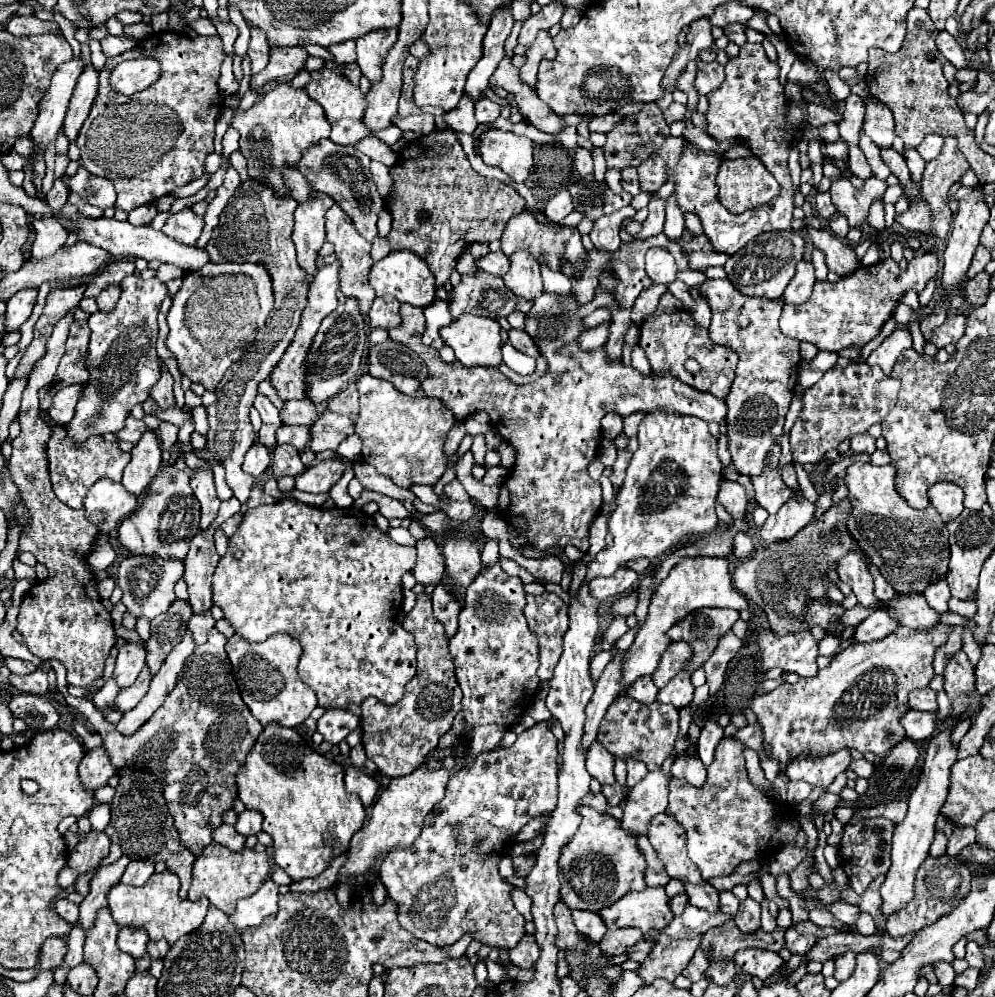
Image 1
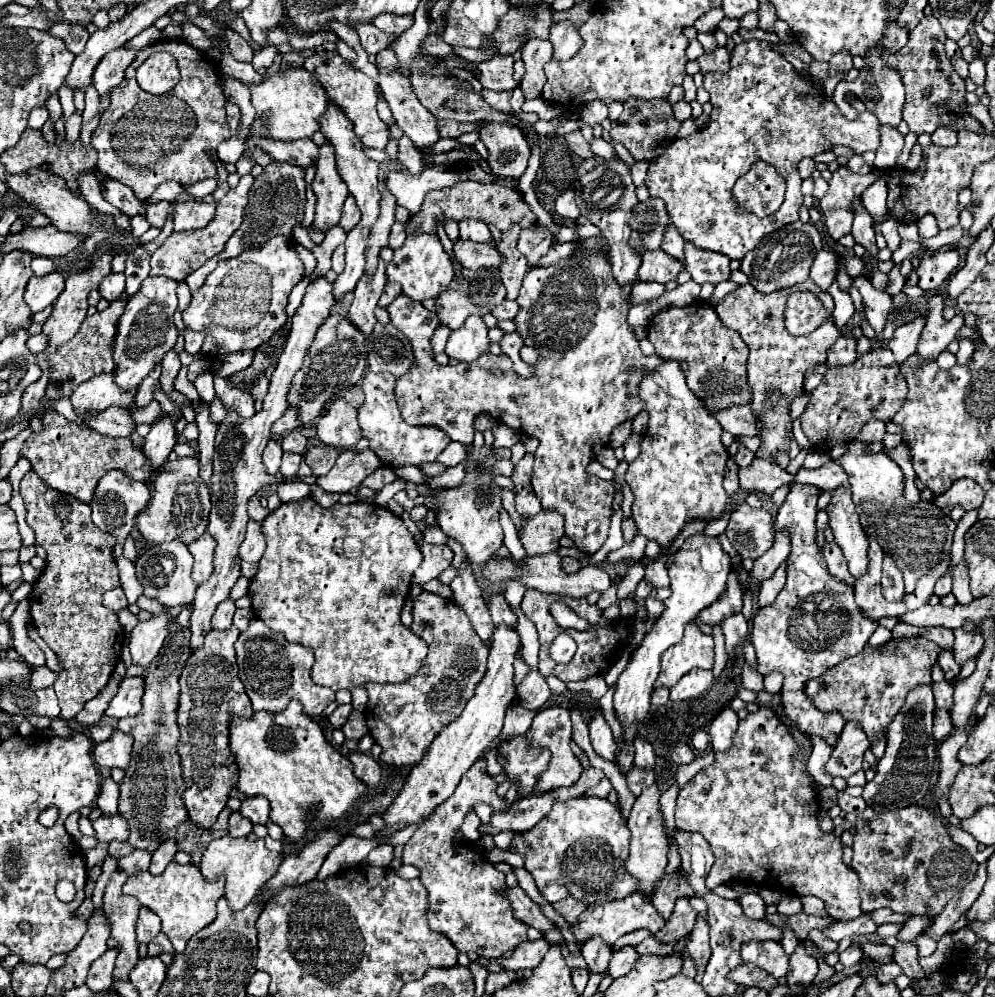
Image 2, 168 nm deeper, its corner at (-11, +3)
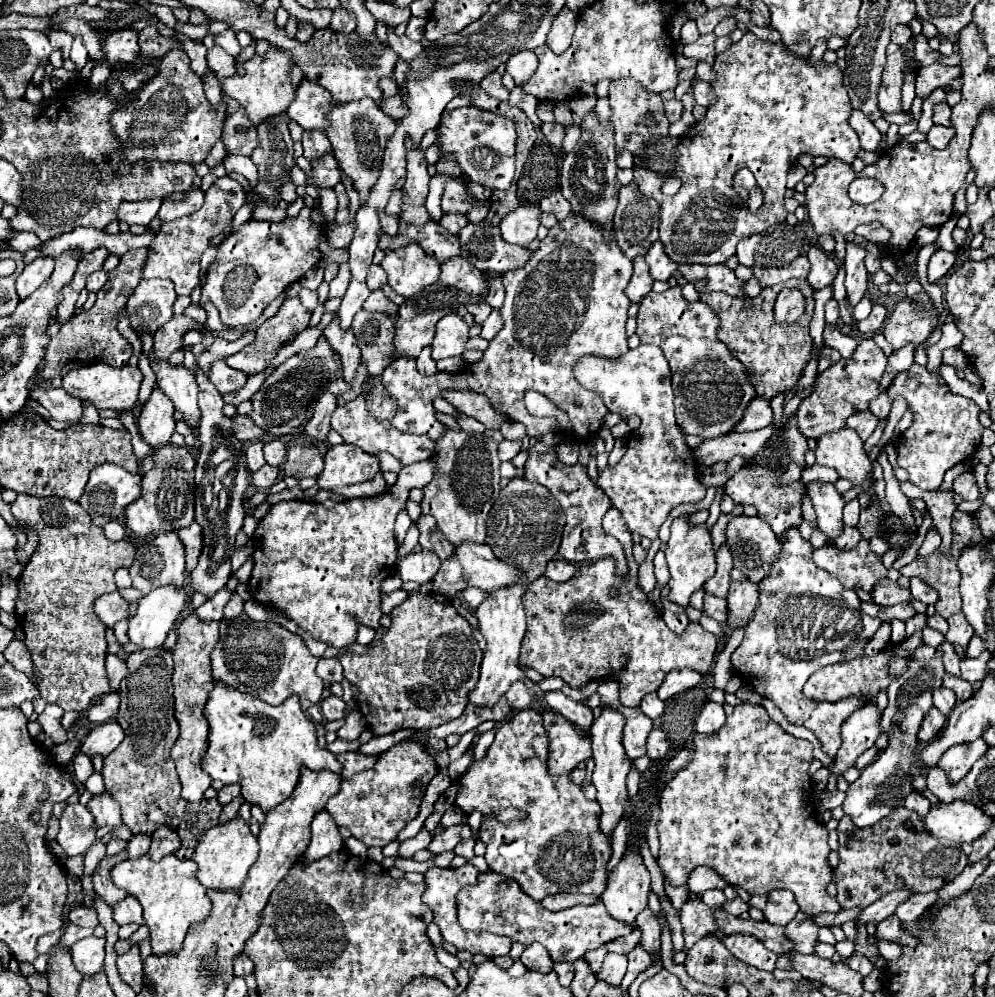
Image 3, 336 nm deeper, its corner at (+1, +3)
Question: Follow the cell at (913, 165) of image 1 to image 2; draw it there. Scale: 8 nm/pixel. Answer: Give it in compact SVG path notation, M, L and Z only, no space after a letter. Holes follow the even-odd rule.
M925 214L923 218L919 218L917 226L919 226L919 234L921 234L921 236L925 236L925 238L931 238L931 236L935 236L935 234L939 232L937 222L935 222L935 216L933 216L933 214Z

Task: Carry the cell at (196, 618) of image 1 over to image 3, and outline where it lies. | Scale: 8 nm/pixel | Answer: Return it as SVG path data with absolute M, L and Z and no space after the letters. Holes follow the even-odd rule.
M221 588L221 592L217 592L213 598L209 598L203 606L199 606L195 612L203 622L213 622L213 620L221 620L223 616L223 606L229 602L233 592L229 592L229 588Z

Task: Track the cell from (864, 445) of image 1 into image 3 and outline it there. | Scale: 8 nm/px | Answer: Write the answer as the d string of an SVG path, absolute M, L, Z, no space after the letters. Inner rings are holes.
M871 410L857 412L855 416L851 416L851 418L847 420L847 426L849 426L851 430L855 430L855 432L861 436L861 440L867 440L867 438L875 432L877 424L879 424L879 420L877 420L877 416L873 416Z

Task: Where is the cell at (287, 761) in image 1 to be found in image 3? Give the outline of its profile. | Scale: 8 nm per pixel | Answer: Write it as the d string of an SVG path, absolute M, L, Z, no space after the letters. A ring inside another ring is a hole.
M215 680L203 712L209 722L209 746L207 746L207 752L201 762L203 770L213 780L221 780L223 784L239 784L241 796L249 804L259 804L263 808L263 812L269 812L271 808L275 808L277 804L281 804L285 798L291 796L291 792L295 790L295 786L299 782L299 768L301 766L307 766L309 770L341 772L341 764L337 762L337 758L329 750L323 750L317 746L315 726L303 714L297 696L289 696L279 706L271 706L263 700L257 700L249 694L237 692L235 688L229 688L229 686L221 684L219 680Z

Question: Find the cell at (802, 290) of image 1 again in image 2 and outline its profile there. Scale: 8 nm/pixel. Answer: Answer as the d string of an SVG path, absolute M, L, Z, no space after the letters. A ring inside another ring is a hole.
M821 250L811 266L811 274L809 278L821 288L827 290L829 284L835 280L835 272L837 272L837 256L833 250Z

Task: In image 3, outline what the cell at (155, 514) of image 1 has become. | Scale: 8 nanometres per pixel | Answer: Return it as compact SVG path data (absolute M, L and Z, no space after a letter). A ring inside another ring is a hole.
M167 444L153 452L153 468L143 474L143 492L141 496L125 508L125 524L137 536L157 536L171 530L181 530L189 526L195 518L195 458L185 446Z

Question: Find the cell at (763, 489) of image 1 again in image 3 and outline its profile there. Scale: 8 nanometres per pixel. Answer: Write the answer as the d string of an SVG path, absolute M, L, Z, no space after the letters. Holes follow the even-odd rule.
M791 528L787 532L787 542L781 548L779 560L773 564L771 574L759 582L759 602L753 620L745 628L743 642L737 646L737 650L731 654L733 670L741 674L747 686L757 690L763 698L773 700L785 718L791 724L799 724L809 728L817 740L823 746L823 752L829 756L835 756L841 746L841 724L865 702L861 698L843 698L838 702L826 702L809 700L803 694L803 686L809 680L813 672L817 672L821 666L855 660L857 656L865 656L863 648L873 638L879 626L863 626L863 610L861 600L855 590L847 590L833 574L817 568L811 558L811 544L801 538L797 528Z

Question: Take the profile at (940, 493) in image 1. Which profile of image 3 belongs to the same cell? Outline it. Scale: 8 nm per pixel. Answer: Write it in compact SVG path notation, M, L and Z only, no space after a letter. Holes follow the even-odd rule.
M969 470L965 474L959 474L953 482L953 492L959 494L963 500L977 500L979 498L979 486L975 482L975 474Z

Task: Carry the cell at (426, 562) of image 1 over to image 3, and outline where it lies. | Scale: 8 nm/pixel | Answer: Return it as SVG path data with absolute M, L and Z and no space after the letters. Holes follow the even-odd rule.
M423 550L419 554L411 554L407 558L401 560L401 568L399 568L399 574L401 574L401 580L403 582L419 582L419 584L425 584L429 580L433 580L433 576L437 574L441 562L437 558L437 554L429 552L429 550Z

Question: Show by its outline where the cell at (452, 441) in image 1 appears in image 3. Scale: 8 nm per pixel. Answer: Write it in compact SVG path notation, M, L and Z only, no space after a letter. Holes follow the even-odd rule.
M431 460L403 466L397 482L389 488L389 492L373 498L345 500L335 504L331 510L307 500L273 504L269 512L261 518L253 536L255 566L249 580L249 590L253 592L253 598L267 606L279 608L303 630L311 632L315 640L325 642L337 650L343 650L345 646L355 642L359 624L379 628L381 620L379 586L385 578L389 578L395 572L397 560L397 542L393 534L395 518L405 508L409 490L423 488L425 484L429 484L429 480L433 478L433 470L435 464Z

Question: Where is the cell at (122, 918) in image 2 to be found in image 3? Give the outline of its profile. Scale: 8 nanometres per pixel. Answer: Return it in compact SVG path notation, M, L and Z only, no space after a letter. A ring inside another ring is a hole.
M121 850L119 854L115 854L115 856L105 856L101 862L99 862L99 866L95 868L95 872L93 872L93 888L95 888L95 892L109 904L109 906L113 906L115 902L119 902L119 900L123 900L127 894L125 892L121 892L121 888L117 888L113 882L111 882L111 870L113 870L113 866L117 864L117 862L121 862L121 860L125 860L127 858L127 850Z

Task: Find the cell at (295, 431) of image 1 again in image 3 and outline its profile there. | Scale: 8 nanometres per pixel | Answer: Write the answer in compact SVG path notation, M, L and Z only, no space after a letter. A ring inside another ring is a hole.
M271 440L271 442L265 444L265 462L269 462L269 466L279 468L285 460L285 454L287 454L287 448L279 440Z

